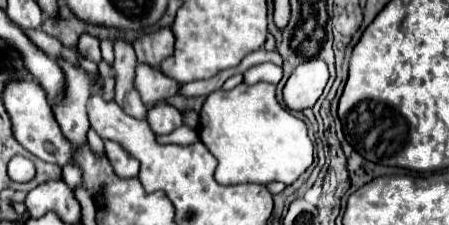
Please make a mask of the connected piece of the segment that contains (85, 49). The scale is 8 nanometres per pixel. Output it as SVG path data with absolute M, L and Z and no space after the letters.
M82 34L76 48L78 48L80 56L92 60L94 64L100 64L102 56L100 56L100 42L98 42L98 38L94 38L94 36L90 36L90 34Z

